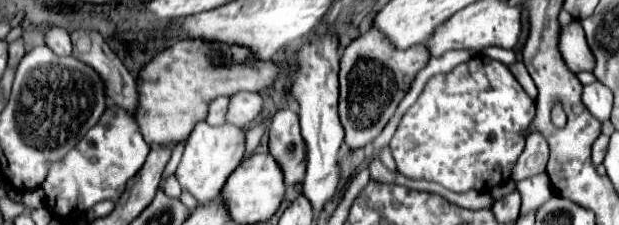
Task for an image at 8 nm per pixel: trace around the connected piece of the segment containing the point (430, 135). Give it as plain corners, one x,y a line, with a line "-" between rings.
477,55
467,63
457,65
445,75
435,75
425,83
419,99
403,115
393,139
391,151
397,163
397,171
411,179
435,181
449,191
489,191
495,185
503,185
511,177
511,169
523,153
525,139
523,129
535,117
535,103
511,75
509,67
489,57

